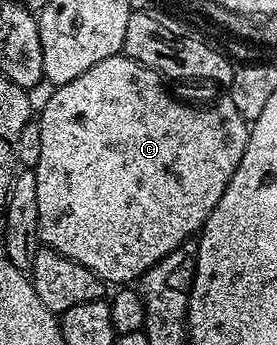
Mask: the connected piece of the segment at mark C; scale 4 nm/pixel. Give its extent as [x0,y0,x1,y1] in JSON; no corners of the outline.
[32,54,250,286]

